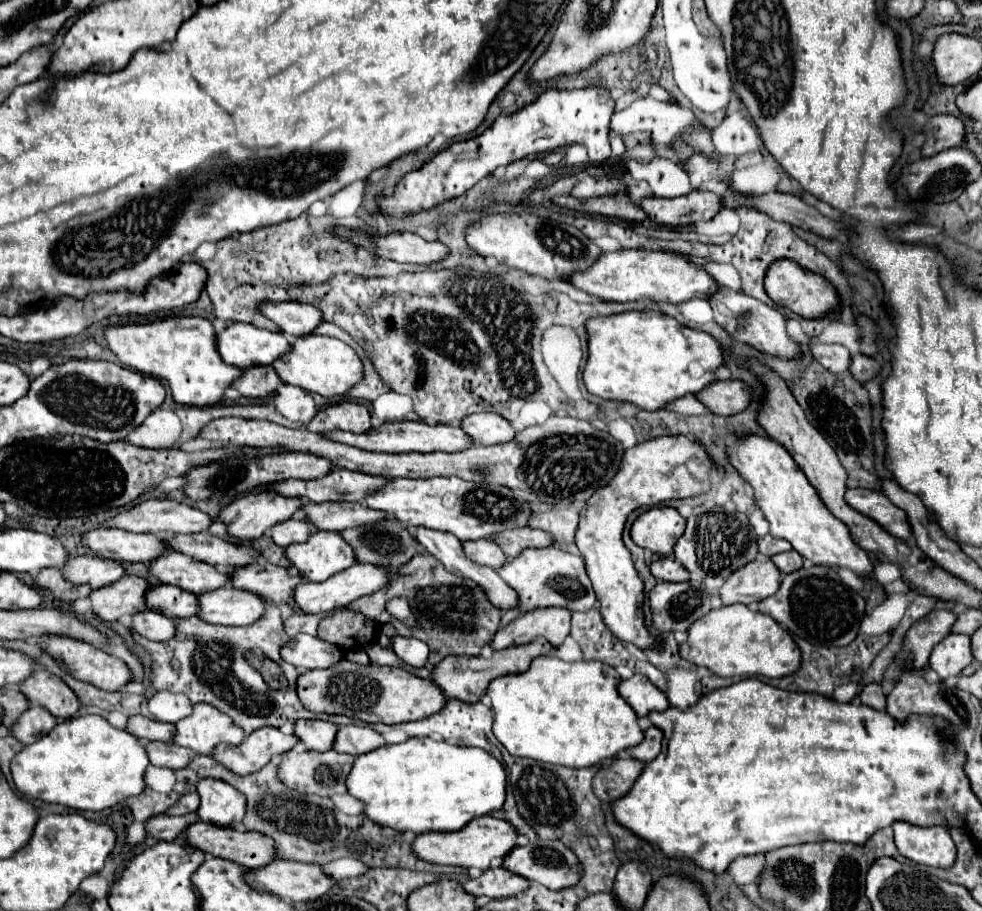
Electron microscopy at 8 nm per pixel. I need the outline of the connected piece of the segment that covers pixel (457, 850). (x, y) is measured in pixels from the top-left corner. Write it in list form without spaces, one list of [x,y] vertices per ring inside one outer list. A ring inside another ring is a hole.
[[[481,816],[471,820],[465,828],[457,832],[427,832],[413,840],[411,850],[417,858],[431,862],[431,864],[447,864],[447,866],[461,866],[461,868],[479,868],[487,870],[493,858],[503,858],[515,846],[517,832],[515,828],[499,818]]]

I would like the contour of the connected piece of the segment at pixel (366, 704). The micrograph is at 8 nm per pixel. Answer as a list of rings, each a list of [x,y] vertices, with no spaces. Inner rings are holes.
[[[349,660],[323,670],[307,670],[297,678],[297,696],[301,704],[315,714],[341,714],[359,718],[367,724],[401,724],[427,718],[445,706],[445,698],[429,680],[417,678],[403,668],[361,666]]]

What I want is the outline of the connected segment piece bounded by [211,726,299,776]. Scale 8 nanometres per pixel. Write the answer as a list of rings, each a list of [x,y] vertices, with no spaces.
[[[259,728],[249,738],[245,738],[239,746],[219,744],[211,758],[217,760],[221,766],[231,770],[237,776],[247,776],[257,772],[273,756],[291,750],[299,740],[293,734],[283,734],[277,728]]]

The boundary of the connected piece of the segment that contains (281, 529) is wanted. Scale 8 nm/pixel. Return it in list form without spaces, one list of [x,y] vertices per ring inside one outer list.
[[[289,518],[285,522],[279,522],[271,528],[271,538],[277,546],[285,548],[293,542],[305,542],[309,534],[313,534],[317,528],[309,528],[301,518]]]

